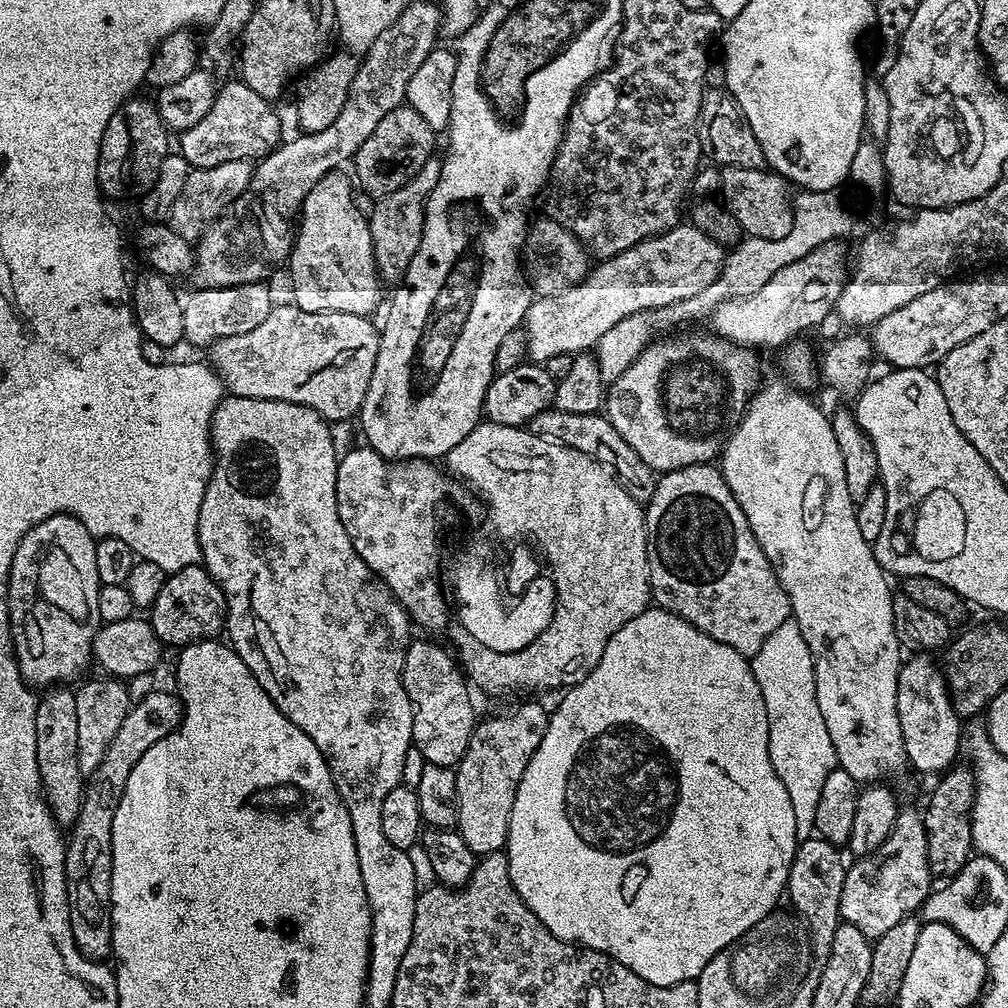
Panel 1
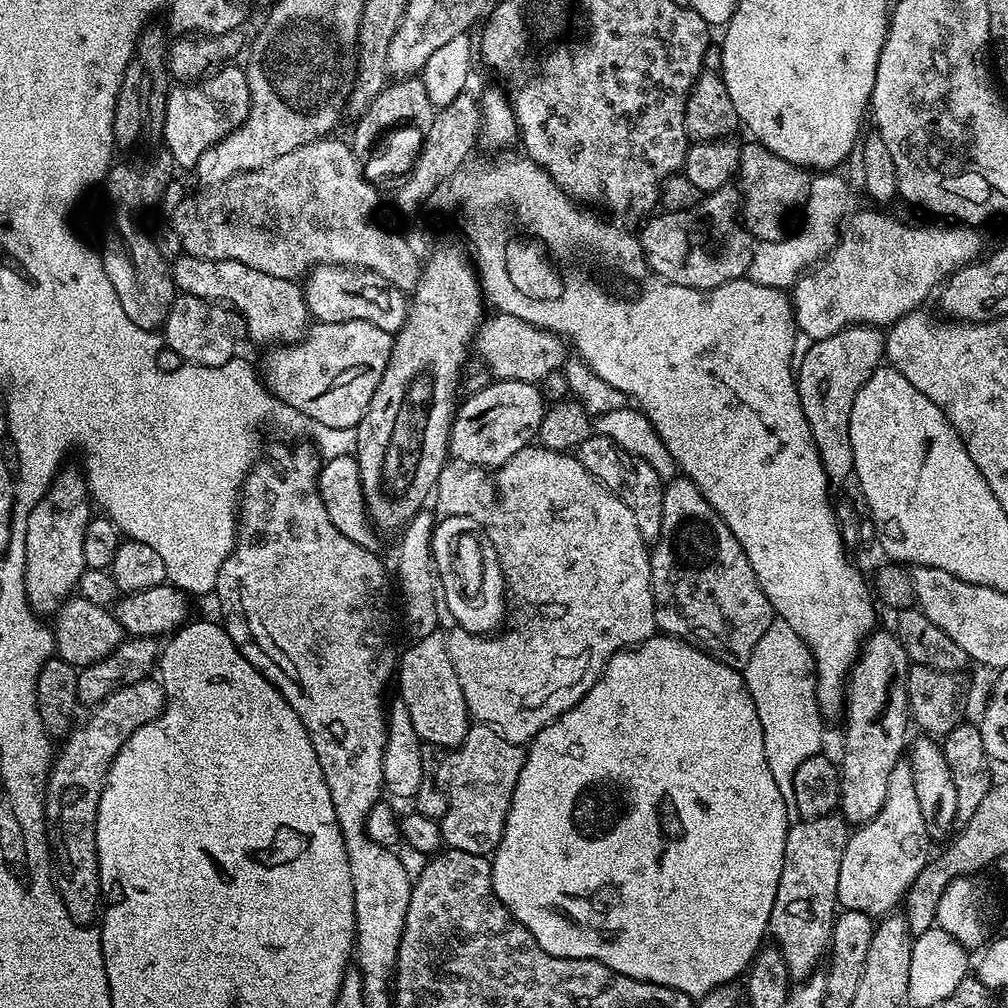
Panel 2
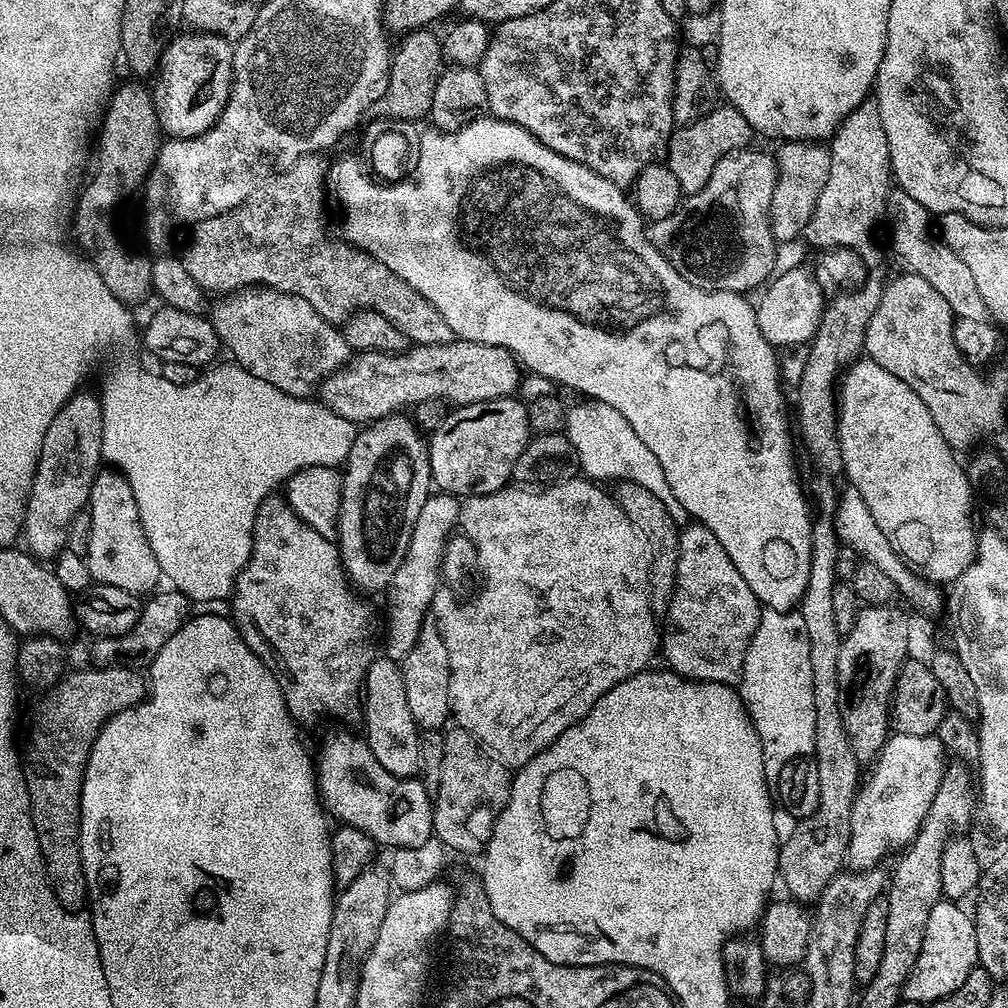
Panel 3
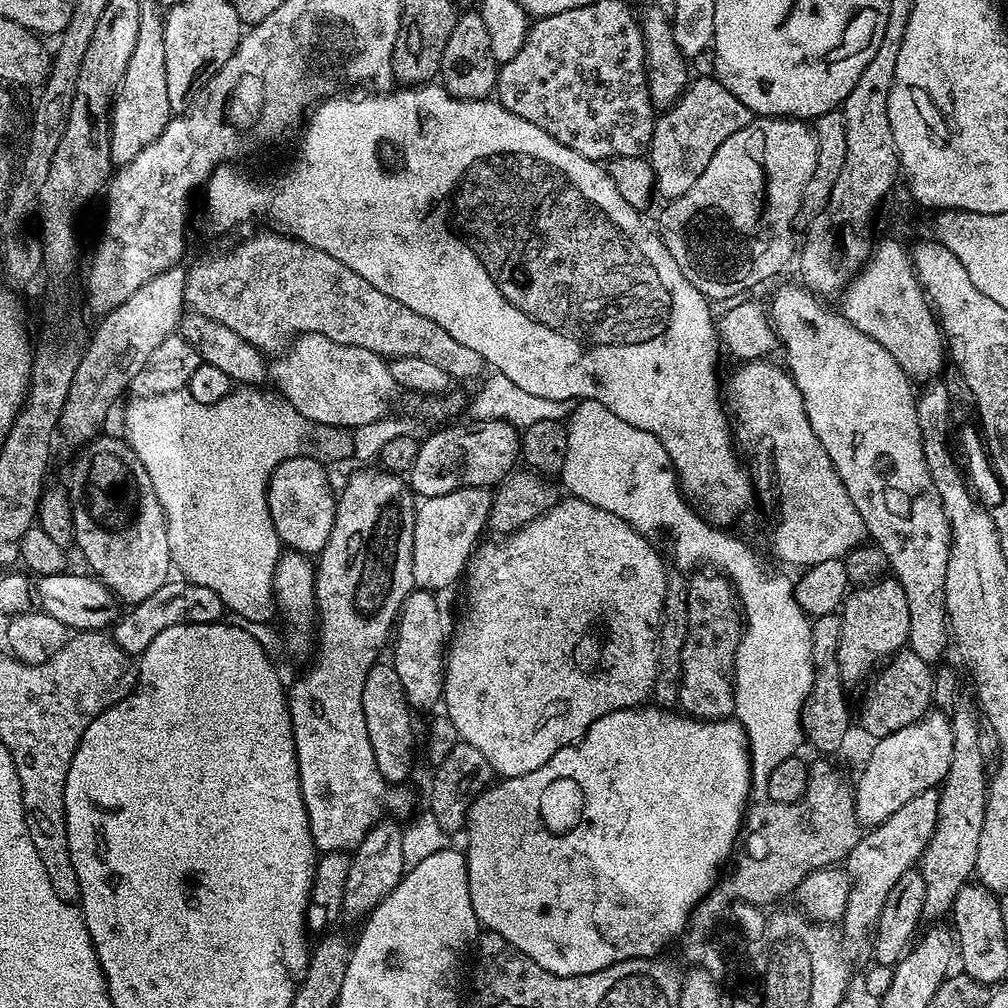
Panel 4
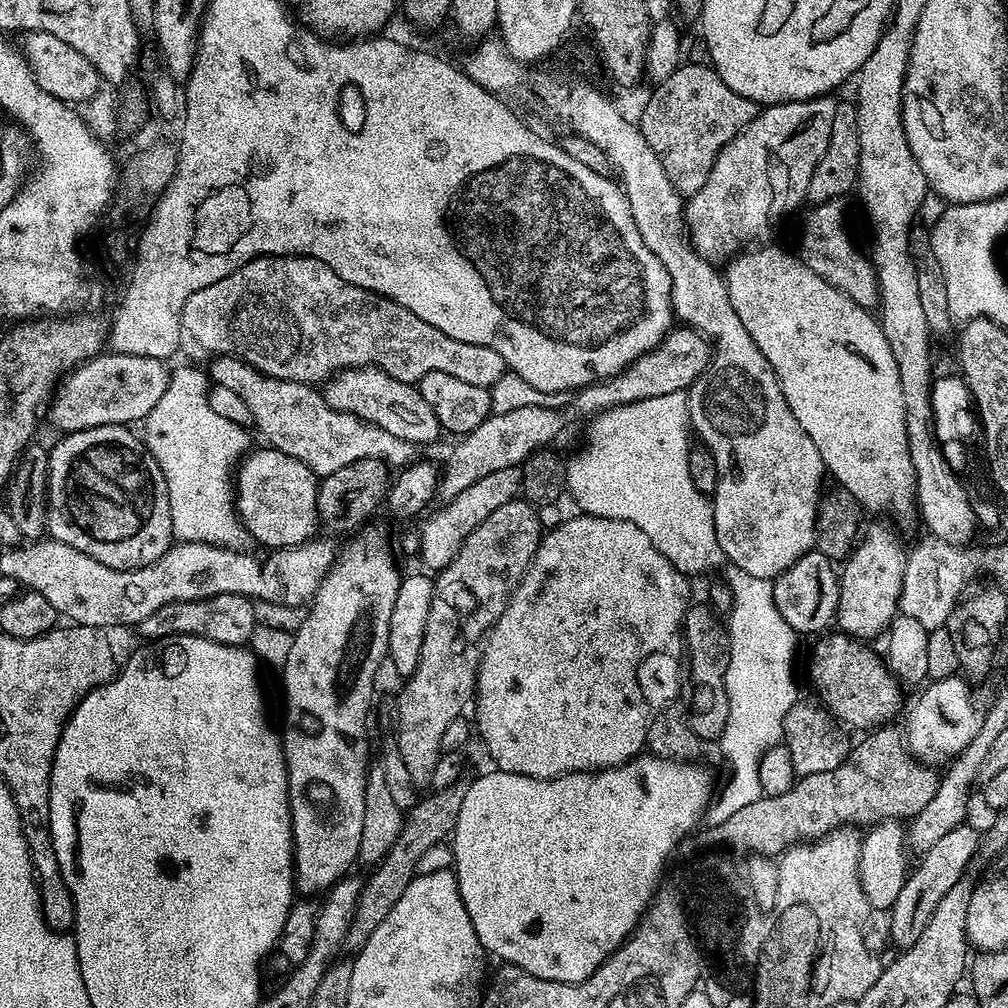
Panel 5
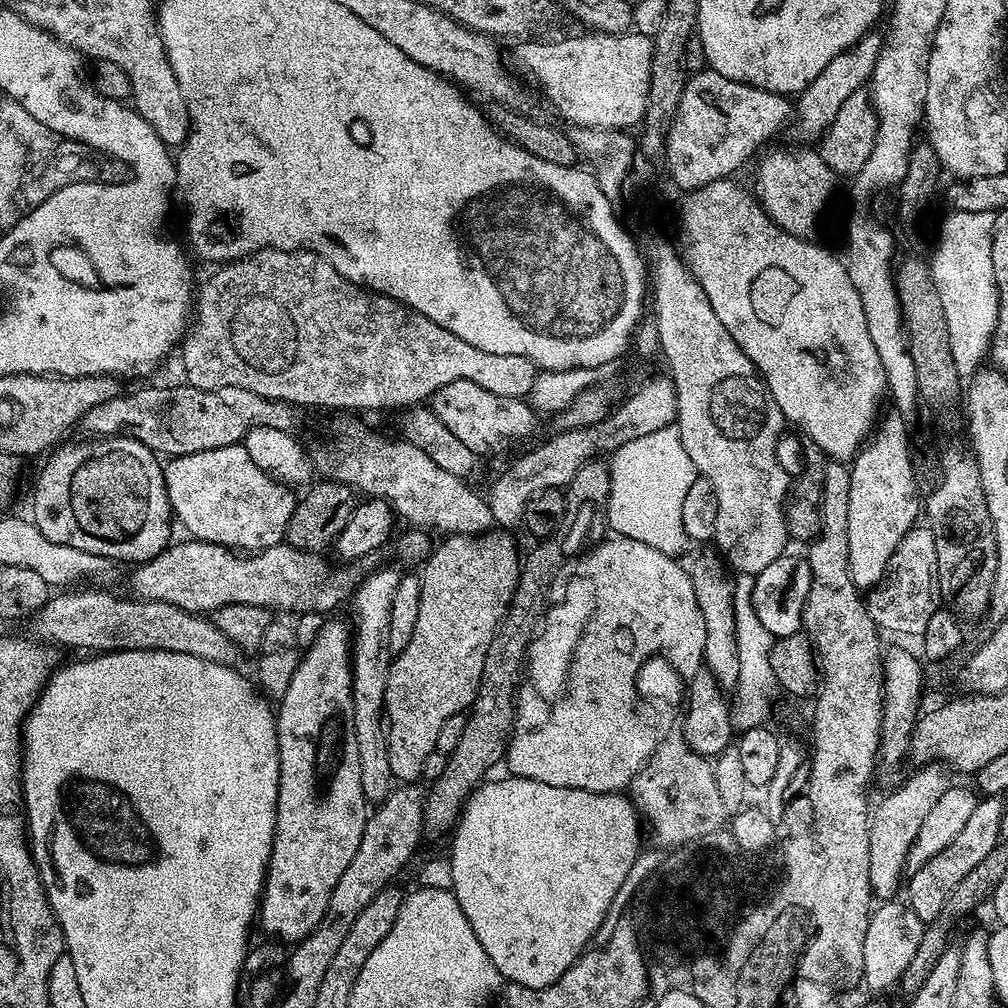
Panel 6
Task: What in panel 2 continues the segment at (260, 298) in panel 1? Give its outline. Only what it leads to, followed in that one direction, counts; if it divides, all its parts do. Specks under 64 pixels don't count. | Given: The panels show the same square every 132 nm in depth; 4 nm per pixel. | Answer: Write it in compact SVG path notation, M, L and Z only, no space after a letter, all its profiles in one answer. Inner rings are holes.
M183 294L177 295L173 299L162 325L163 343L168 345L170 350L174 350L175 354L180 356L181 361L210 366L211 368L222 366L222 362L233 359L237 355L236 347L240 344L240 336L242 340L242 321L231 307L219 302L203 300L197 296L185 296Z

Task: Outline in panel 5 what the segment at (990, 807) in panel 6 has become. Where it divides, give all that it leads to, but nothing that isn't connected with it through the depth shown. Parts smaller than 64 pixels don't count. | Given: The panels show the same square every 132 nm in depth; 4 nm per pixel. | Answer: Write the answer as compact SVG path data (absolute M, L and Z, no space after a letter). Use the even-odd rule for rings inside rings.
M965 822L950 830L950 834L944 835L940 841L934 842L930 850L926 850L915 861L914 867L908 873L908 880L902 886L902 891L898 893L898 898L894 898L894 906L890 909L892 916L888 920L888 932L892 935L892 940L897 944L897 949L903 950L914 946L918 942L922 930L926 930L926 922L934 914L934 906L946 898L950 891L950 886L958 882L964 875L970 861L974 859L980 850L981 829L971 828L971 823Z

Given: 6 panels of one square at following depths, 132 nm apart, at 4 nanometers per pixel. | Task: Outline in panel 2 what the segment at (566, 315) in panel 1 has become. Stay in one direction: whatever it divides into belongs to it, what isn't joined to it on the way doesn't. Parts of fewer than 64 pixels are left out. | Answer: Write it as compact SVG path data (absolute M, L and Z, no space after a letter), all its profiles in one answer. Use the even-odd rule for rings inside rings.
M729 186L720 188L717 192L707 193L700 203L692 208L683 208L681 212L661 211L660 216L656 215L649 215L643 221L644 229L639 229L638 232L640 245L648 257L652 271L666 277L673 284L691 288L717 288L731 280L747 277L748 268L752 264L754 241L744 228L739 187ZM505 312L489 315L474 337L475 355L484 361L485 367L496 380L521 380L536 384L546 378L546 374L563 369L566 359L564 348L565 341L556 333L530 322L522 322L522 318L514 318Z

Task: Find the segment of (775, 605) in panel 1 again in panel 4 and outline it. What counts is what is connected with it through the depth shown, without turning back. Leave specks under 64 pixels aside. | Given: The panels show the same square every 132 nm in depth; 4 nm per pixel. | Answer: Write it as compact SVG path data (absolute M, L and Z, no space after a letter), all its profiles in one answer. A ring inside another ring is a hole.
M700 570L695 573L693 580L687 581L688 586L688 637L682 646L681 662L680 662L680 699L679 707L683 709L687 715L698 720L722 720L731 717L734 712L734 677L736 675L736 655L738 654L738 646L740 645L740 633L742 631L742 609L738 603L738 597L733 584L729 577L723 574L717 574L712 570Z

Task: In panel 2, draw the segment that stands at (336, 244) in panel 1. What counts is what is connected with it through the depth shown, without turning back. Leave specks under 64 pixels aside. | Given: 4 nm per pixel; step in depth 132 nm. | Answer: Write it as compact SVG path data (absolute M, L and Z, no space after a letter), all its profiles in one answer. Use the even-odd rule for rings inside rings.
M318 264L308 269L302 287L309 313L322 324L361 320L378 326L378 330L395 334L408 316L405 293L376 272L368 268L357 268L354 264Z

